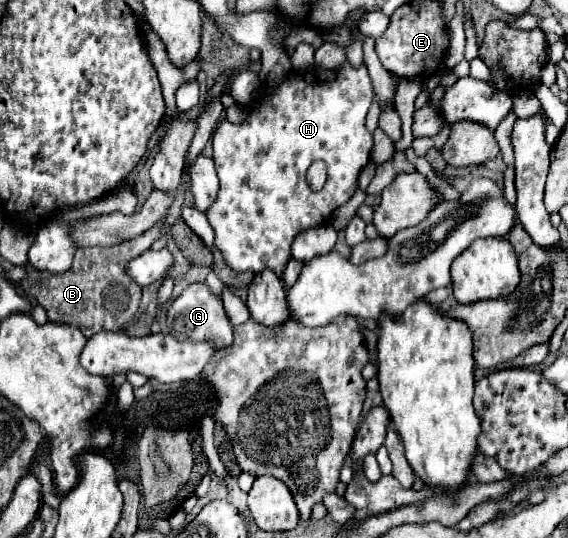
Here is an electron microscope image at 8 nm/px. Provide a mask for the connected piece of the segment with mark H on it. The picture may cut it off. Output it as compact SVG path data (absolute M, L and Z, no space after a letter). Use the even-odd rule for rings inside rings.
M346 62L338 70L314 68L304 74L296 72L294 76L288 76L270 96L260 94L256 108L250 112L246 122L230 124L228 120L222 120L218 124L212 136L212 146L220 192L206 216L214 230L214 248L222 252L226 264L234 272L260 272L270 268L282 276L290 258L294 236L306 228L328 222L334 210L352 198L358 174L370 160L372 136L366 130L366 114L372 104L374 86L366 66L352 68ZM316 160L324 160L328 166L328 180L318 192L314 192L306 180L306 172Z

